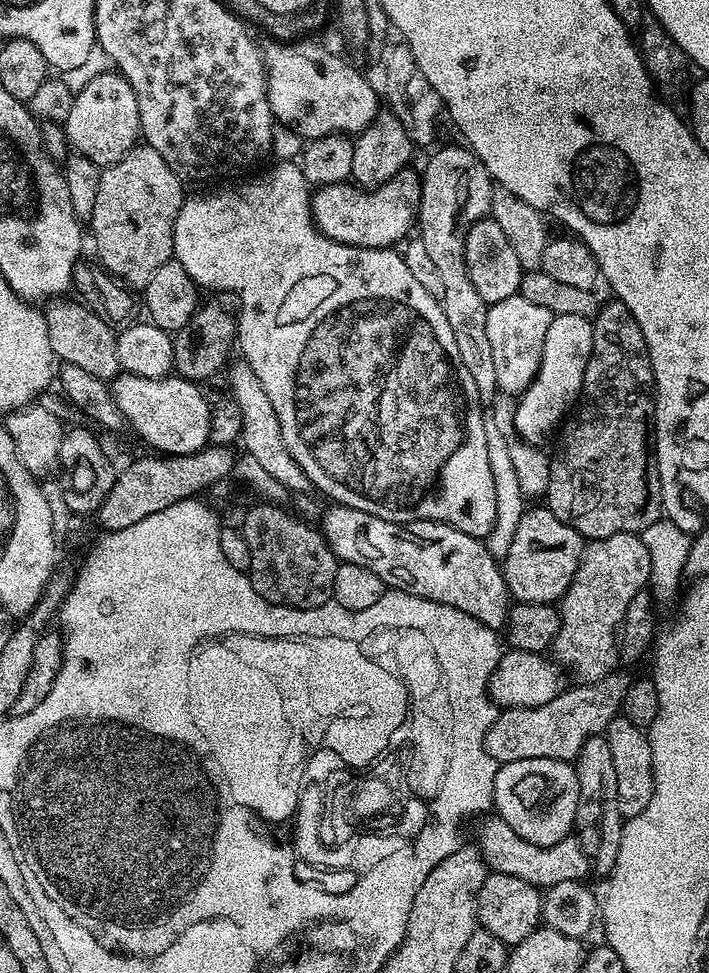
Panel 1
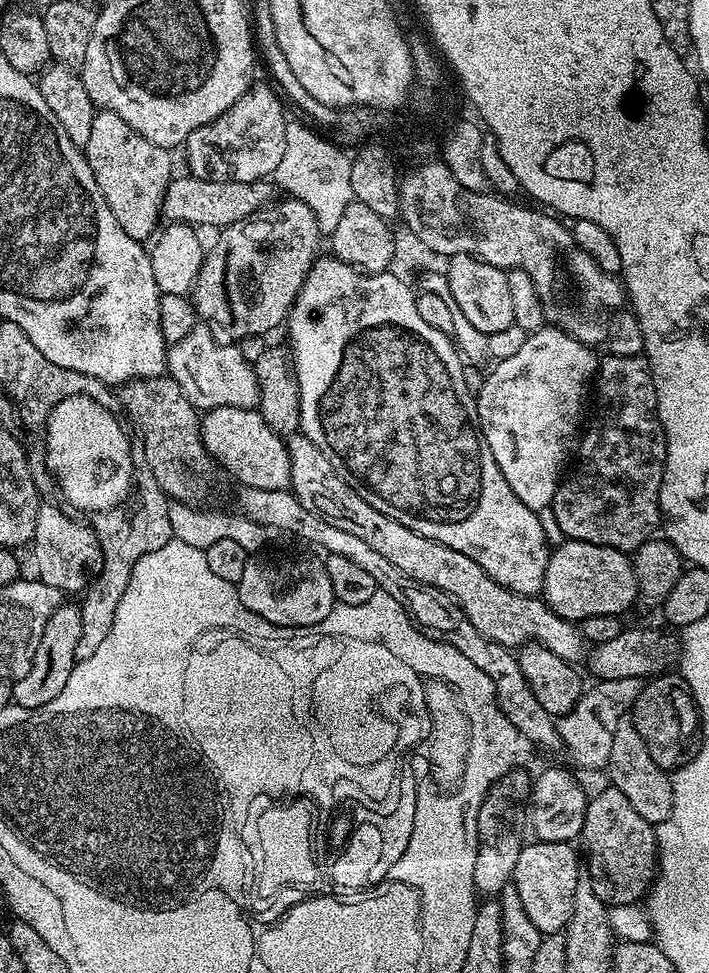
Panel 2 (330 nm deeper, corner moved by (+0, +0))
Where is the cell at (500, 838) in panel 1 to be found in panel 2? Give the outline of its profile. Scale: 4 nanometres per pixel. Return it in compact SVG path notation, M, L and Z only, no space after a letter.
M605 786L597 796L593 795L588 801L588 809L584 815L584 828L581 830L579 839L584 840L584 848L588 851L586 856L586 872L592 877L591 886L600 895L601 900L609 905L634 904L643 901L647 897L653 880L658 871L658 857L656 854L656 829L622 794L622 790Z

